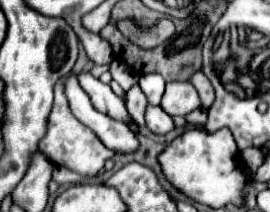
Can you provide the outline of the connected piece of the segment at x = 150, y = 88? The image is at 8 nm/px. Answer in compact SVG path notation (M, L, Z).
M143 75L143 79L139 79L139 87L143 89L149 105L161 105L165 91L165 79L161 75Z

